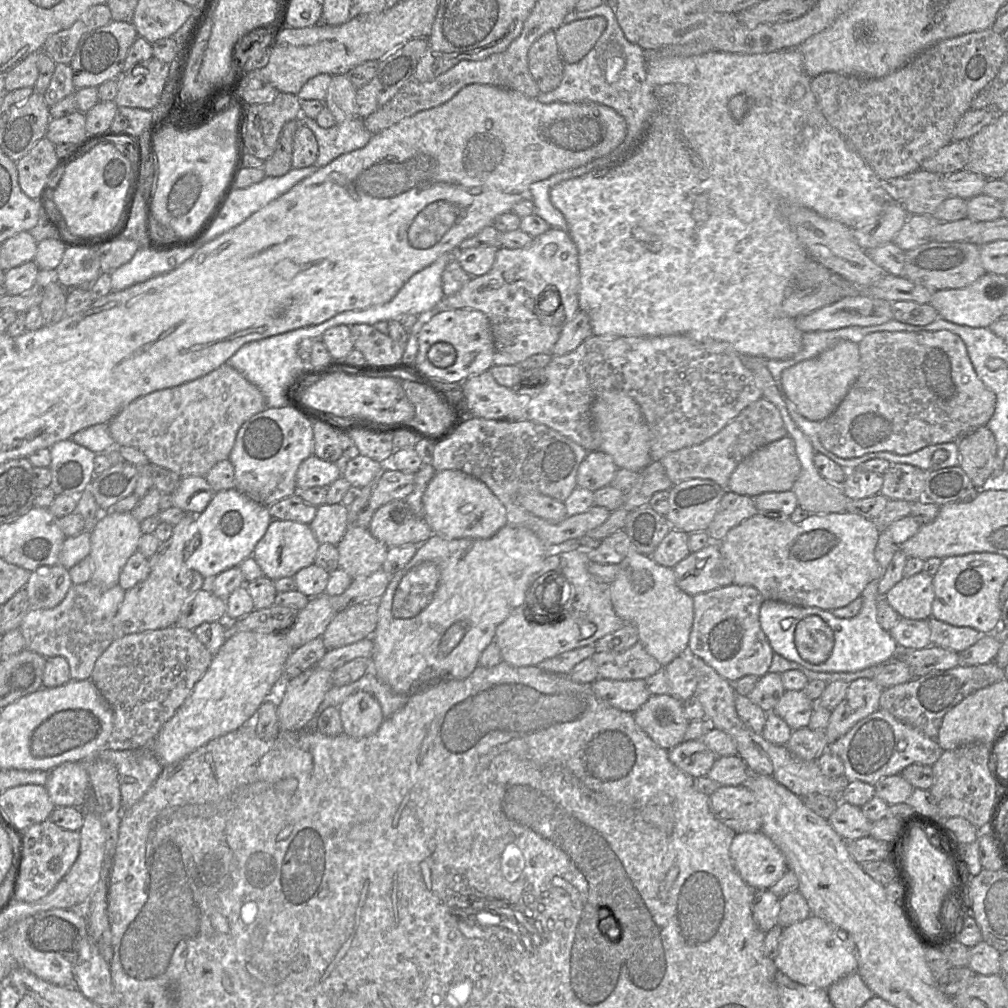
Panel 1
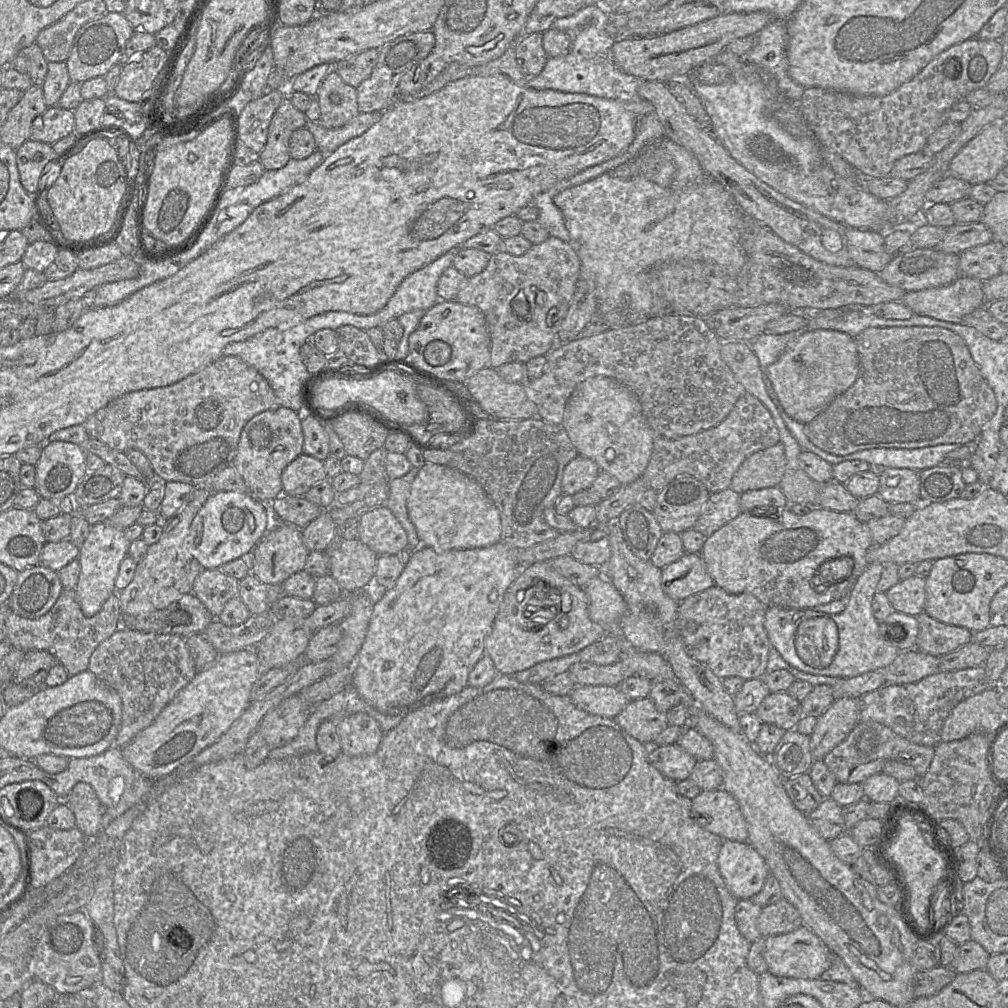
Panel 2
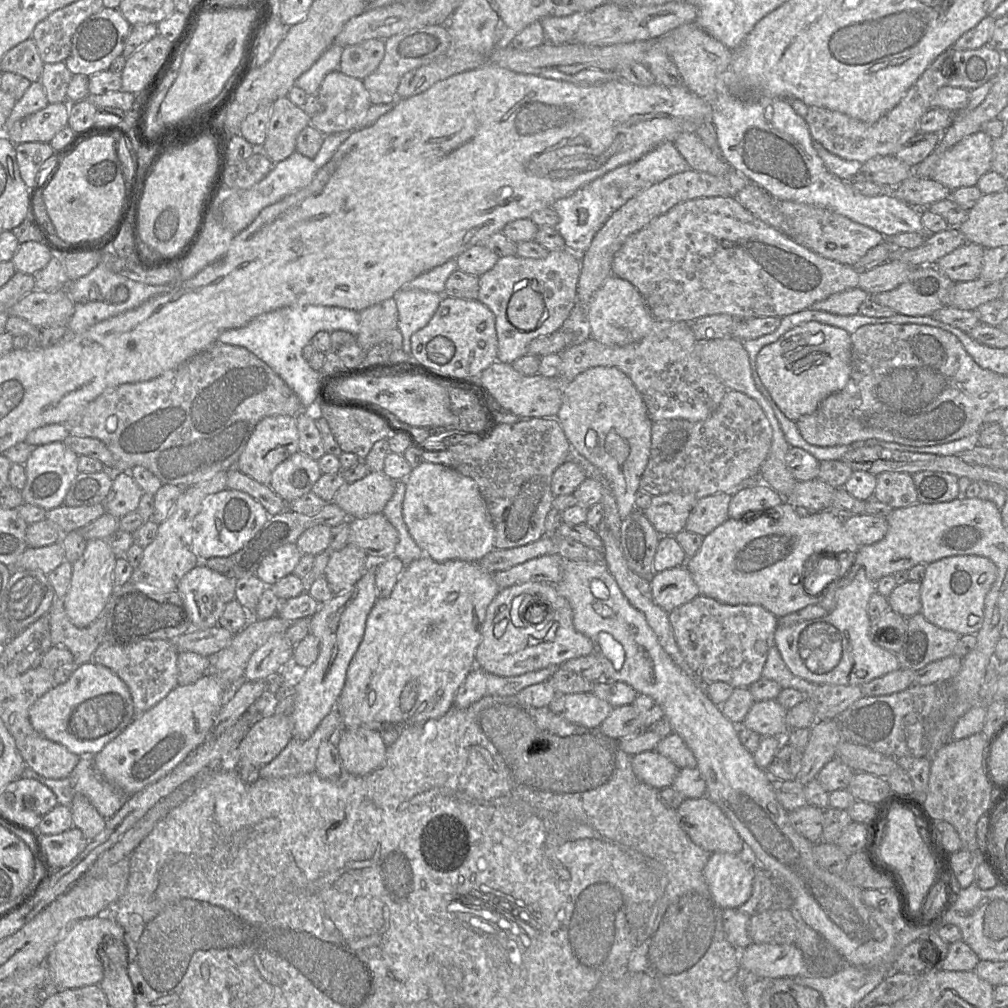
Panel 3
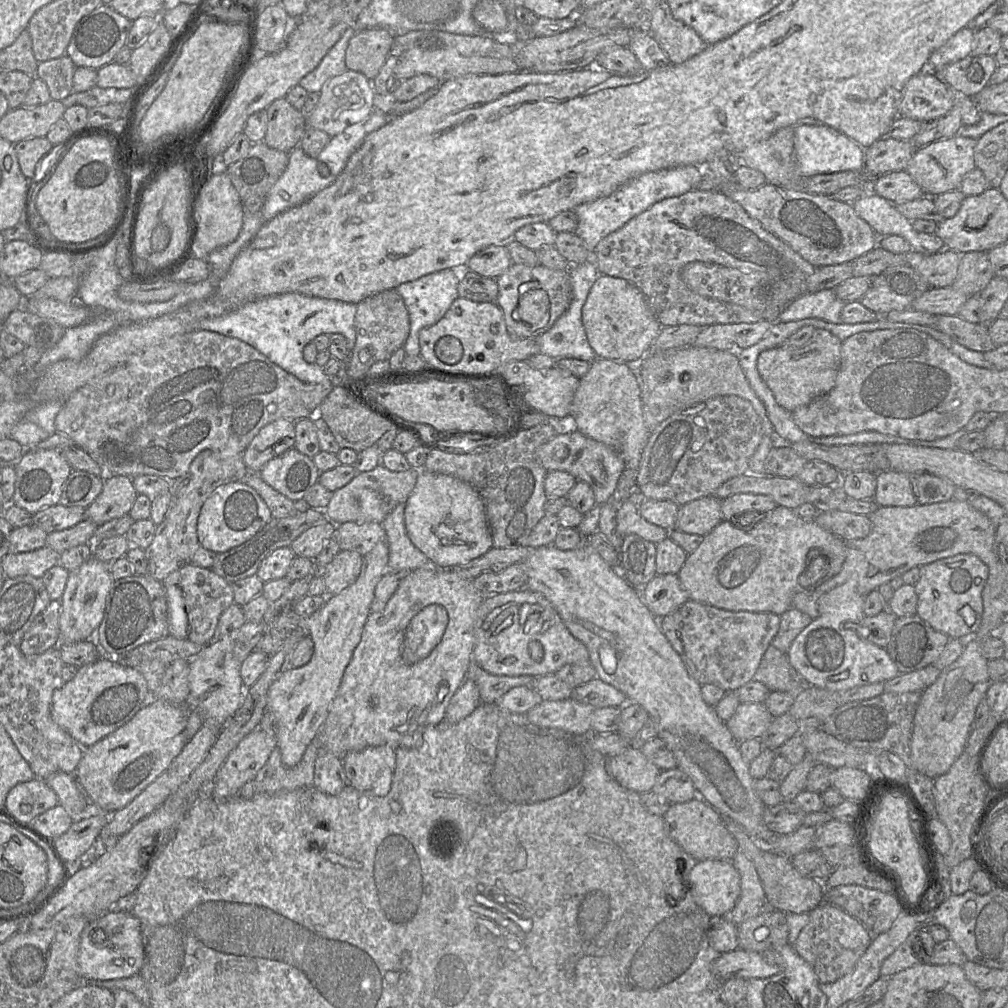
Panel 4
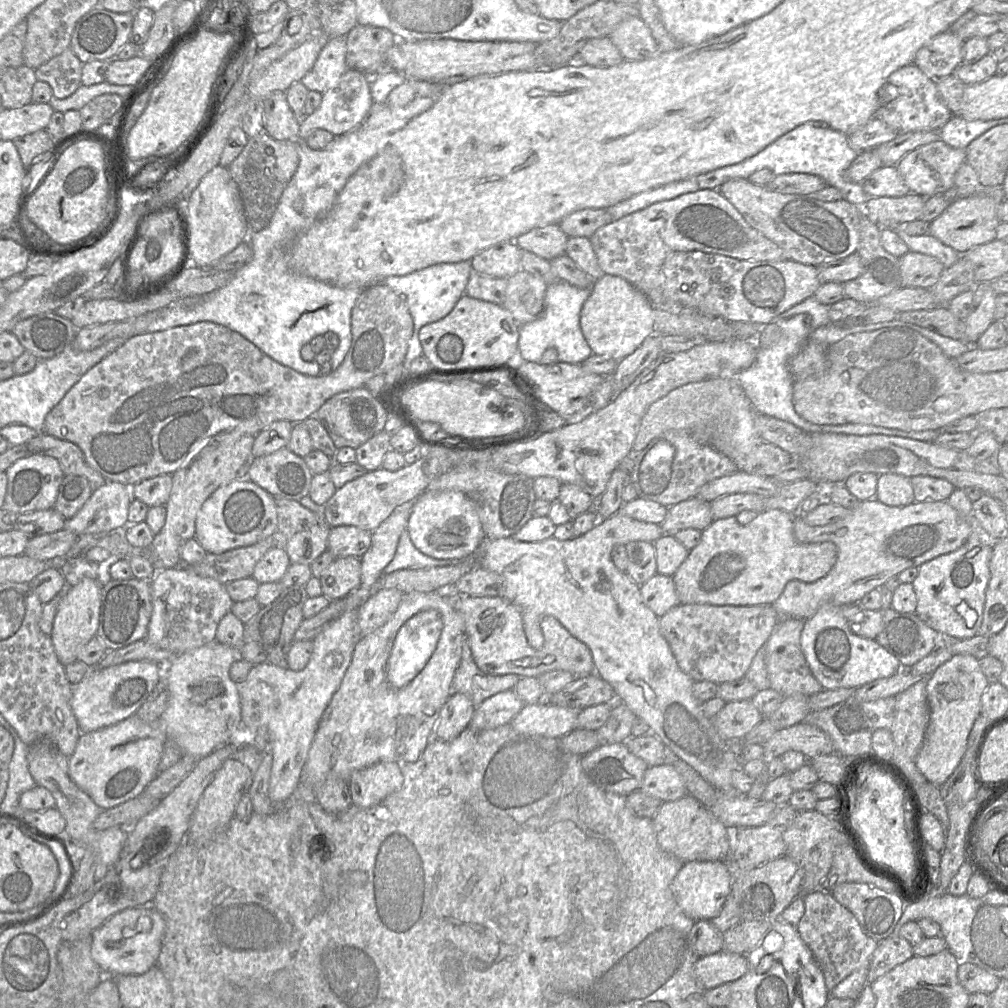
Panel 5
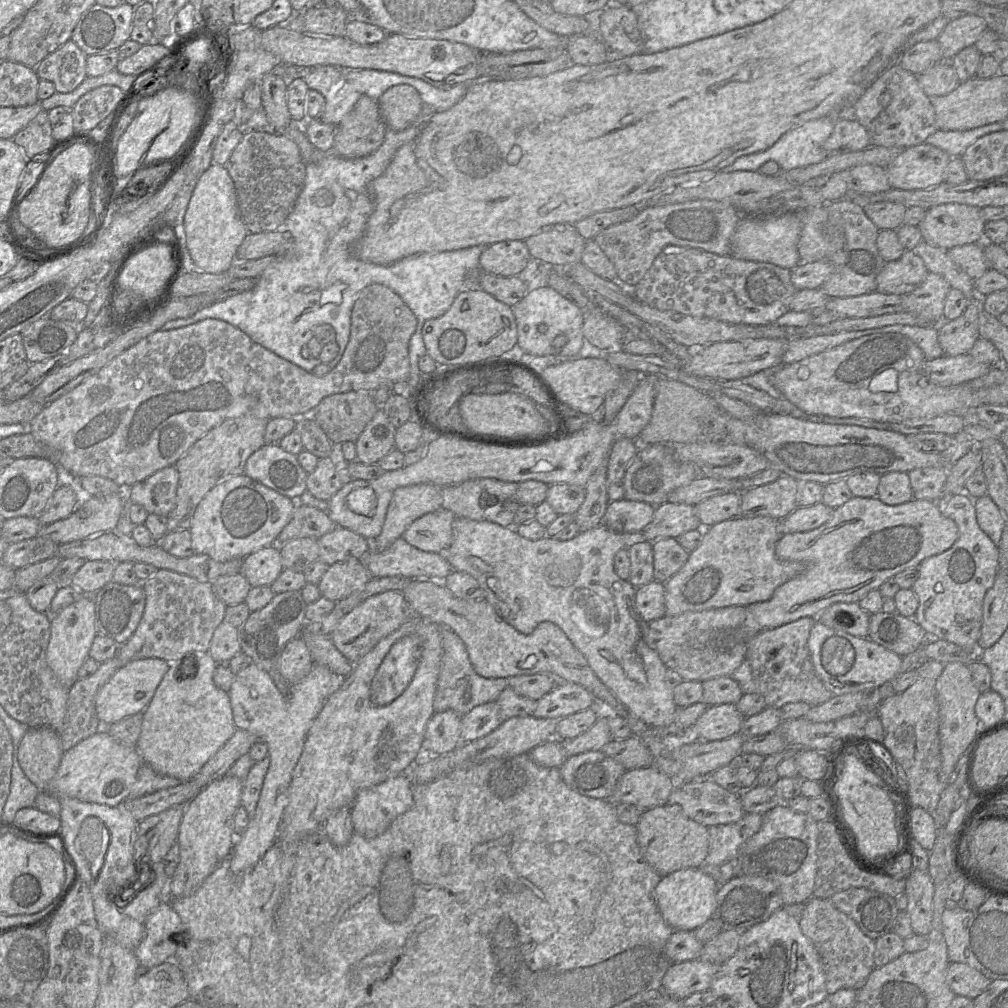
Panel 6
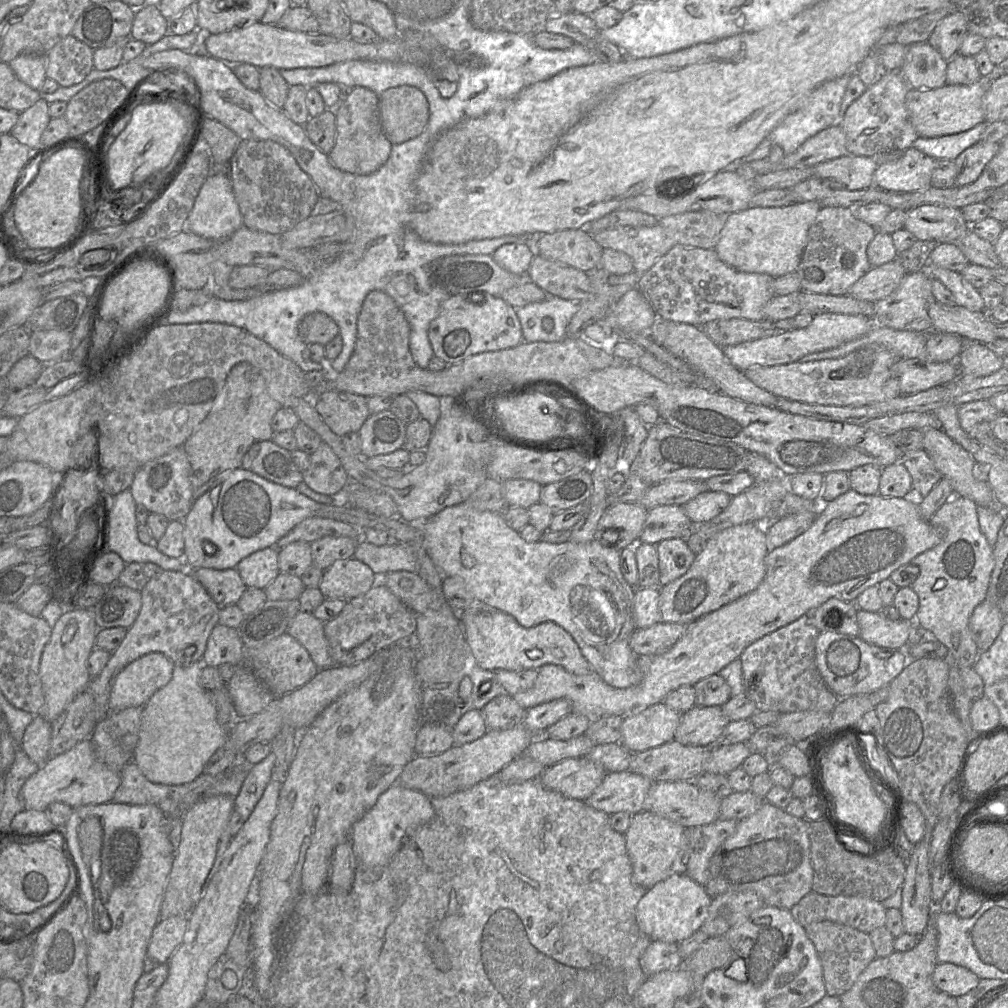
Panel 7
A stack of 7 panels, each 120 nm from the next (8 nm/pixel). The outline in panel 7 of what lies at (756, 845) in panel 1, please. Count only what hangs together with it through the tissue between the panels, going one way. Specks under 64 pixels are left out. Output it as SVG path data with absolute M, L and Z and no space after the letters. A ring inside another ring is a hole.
M673 874L647 890L636 906L636 920L652 941L677 944L699 930L707 918L711 901L703 886L686 874Z

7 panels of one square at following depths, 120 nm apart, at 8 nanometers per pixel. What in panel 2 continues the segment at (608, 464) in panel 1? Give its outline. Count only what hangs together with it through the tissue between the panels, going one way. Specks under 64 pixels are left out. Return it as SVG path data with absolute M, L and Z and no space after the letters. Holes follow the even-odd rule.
M578 455L564 468L562 477L563 494L573 495L592 486L600 473L600 467L592 459Z

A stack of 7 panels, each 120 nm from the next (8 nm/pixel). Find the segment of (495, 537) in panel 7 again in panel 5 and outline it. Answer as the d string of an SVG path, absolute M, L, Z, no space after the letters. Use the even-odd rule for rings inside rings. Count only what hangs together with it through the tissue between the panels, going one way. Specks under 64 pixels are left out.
M617 512L607 519L599 519L597 524L590 531L569 540L558 540L553 536L539 542L522 542L516 540L514 537L495 540L485 539L477 551L477 565L497 572L503 577L503 586L499 596L505 598L519 609L522 616L526 638L528 644L532 648L539 649L543 645L544 637L540 627L542 618L545 616L555 617L572 636L588 646L594 662L594 673L612 686L617 701L624 703L637 716L637 718L644 720L649 725L650 732L653 735L659 738L676 756L690 765L717 792L734 792L735 789L731 783L731 776L734 770L741 768L738 755L736 755L732 750L731 742L723 740L713 727L711 719L704 715L702 709L703 702L700 702L693 695L694 680L679 668L668 642L660 632L659 617L655 615L654 612L642 601L640 585L631 580L625 572L620 571L611 559L611 550L615 545L626 545L631 541L648 541L654 543L663 534L660 524L639 521Z

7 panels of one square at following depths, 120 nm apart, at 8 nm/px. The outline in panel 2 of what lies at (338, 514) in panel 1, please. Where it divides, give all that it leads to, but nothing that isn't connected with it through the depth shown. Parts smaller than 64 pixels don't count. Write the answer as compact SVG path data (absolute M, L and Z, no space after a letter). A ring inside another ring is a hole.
M323 509L316 519L302 529L302 537L309 551L324 551L336 540L336 524L329 509Z

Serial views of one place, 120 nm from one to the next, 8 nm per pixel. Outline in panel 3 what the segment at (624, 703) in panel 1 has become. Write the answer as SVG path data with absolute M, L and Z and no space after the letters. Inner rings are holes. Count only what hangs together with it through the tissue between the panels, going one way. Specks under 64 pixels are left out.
M592 692L557 694L547 707L566 720L588 728L599 727L613 710Z

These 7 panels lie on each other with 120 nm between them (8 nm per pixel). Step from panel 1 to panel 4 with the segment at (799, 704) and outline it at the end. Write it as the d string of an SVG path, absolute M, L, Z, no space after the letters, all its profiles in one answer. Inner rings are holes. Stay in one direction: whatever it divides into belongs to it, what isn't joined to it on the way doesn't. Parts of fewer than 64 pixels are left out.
M762 702L740 703L734 714L725 722L737 742L760 739L768 729L773 716Z

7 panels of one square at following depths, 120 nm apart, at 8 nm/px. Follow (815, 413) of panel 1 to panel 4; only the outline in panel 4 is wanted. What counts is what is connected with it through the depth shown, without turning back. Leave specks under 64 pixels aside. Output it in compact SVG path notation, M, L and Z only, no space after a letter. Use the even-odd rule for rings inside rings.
M804 326L780 346L761 352L757 369L778 404L793 412L833 388L840 365L842 342L828 330Z

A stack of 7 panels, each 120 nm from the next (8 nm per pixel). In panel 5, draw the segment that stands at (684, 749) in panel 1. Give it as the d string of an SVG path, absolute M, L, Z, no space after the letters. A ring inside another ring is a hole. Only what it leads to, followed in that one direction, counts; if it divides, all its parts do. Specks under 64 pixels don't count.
M625 743L599 746L581 757L581 764L586 775L602 790L621 796L628 796L639 790L648 765L632 754Z

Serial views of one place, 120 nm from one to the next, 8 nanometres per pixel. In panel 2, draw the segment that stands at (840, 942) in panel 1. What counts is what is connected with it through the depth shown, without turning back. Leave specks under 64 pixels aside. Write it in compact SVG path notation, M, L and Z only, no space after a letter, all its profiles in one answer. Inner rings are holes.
M802 925L797 930L780 935L765 937L763 956L767 971L775 976L797 979L820 979L832 962L833 954L826 944L808 927Z

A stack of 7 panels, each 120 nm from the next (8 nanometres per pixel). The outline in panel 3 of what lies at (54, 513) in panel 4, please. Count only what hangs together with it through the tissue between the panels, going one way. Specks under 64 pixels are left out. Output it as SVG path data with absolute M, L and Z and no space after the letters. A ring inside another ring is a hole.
M103 503L88 506L66 506L46 511L46 519L54 523L62 534L77 531L104 515Z

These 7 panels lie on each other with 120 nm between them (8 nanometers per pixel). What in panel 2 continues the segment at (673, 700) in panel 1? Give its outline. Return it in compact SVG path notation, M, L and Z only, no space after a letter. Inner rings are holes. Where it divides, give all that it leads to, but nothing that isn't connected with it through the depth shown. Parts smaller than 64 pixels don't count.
M649 697L629 701L614 719L629 735L650 748L658 747L654 741L668 727L667 712L660 711Z

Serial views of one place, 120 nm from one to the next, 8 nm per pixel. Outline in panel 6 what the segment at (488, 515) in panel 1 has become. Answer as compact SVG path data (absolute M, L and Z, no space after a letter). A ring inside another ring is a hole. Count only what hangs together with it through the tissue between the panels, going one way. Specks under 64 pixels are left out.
M440 508L414 520L402 537L420 550L444 552L452 542L455 519L456 516L451 511Z

